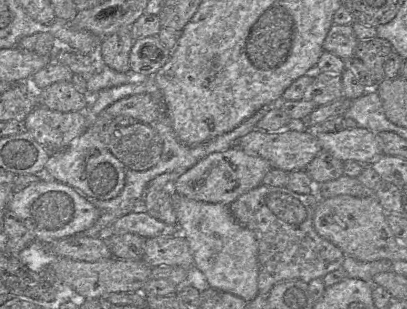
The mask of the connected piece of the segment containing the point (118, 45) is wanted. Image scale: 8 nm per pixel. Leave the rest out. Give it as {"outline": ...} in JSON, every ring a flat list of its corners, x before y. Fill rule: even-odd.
{"outline":[[130,27,101,39,101,63,120,73,130,73,129,55,134,43]]}

